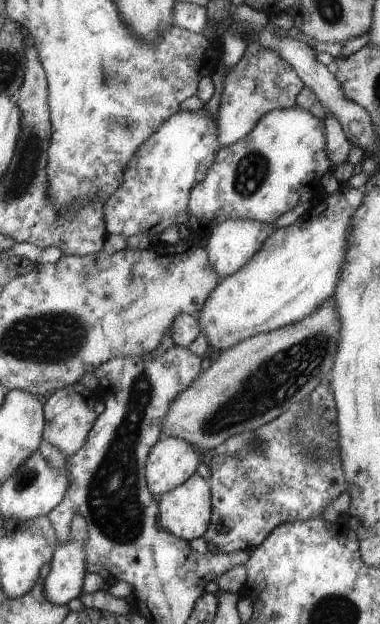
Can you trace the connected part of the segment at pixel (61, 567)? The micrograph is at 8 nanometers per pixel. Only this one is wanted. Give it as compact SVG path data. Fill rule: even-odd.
M82 515L72 517L71 538L68 543L60 543L55 549L55 554L50 559L50 571L44 583L44 597L54 605L67 605L70 601L81 597L82 583L87 571L86 541L88 541L88 527Z

